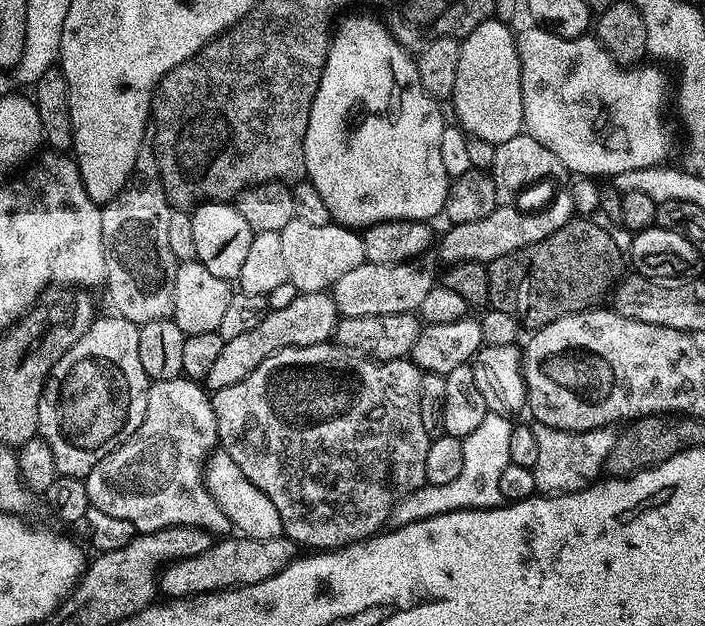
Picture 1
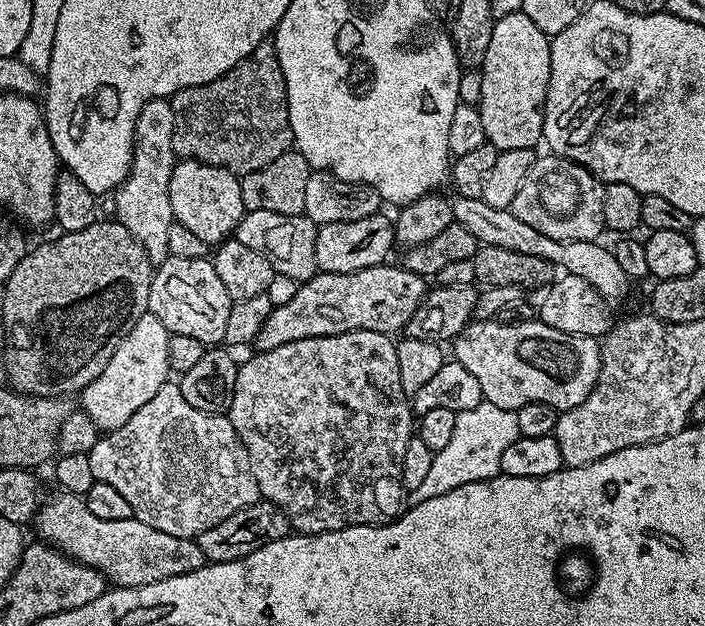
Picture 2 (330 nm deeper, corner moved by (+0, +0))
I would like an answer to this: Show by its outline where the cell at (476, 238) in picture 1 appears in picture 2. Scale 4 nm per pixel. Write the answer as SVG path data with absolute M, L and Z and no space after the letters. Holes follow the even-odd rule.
M537 155L536 160L530 166L530 174L526 178L526 182L522 182L512 203L512 212L518 214L518 218L522 218L522 222L534 226L534 230L542 230L542 234L546 234L546 238L596 240L599 237L599 232L605 231L604 215L602 214L604 184L597 180L593 172L586 170L580 164L575 164L564 156L547 155Z

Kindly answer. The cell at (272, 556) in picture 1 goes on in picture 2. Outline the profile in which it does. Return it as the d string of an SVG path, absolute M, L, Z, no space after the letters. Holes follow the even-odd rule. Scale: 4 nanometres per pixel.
M64 492L43 501L34 517L36 532L43 543L59 548L65 556L77 560L79 564L90 566L104 575L109 585L118 588L137 588L153 584L166 578L185 576L203 568L206 561L202 550L193 538L178 538L174 534L162 534L146 522L123 520L106 522L94 518L84 497L72 492Z

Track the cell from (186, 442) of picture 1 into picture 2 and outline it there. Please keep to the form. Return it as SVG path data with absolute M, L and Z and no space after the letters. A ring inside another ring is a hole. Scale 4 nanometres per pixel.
M176 382L164 384L162 390L158 390L158 394L154 394L154 398L150 398L150 402L130 418L130 422L101 435L87 456L96 482L114 486L114 490L130 502L135 519L146 522L146 526L154 526L154 530L162 534L174 534L178 538L195 538L202 534L202 530L226 522L230 514L238 514L238 510L261 499L231 420L224 414L215 416L194 410L194 406L182 398L182 390Z

